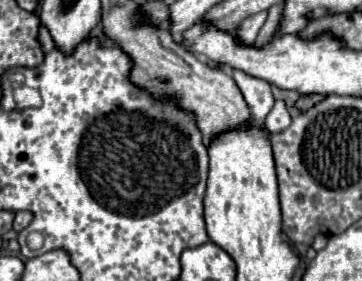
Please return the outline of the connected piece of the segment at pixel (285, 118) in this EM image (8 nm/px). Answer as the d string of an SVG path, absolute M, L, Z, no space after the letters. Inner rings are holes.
M276 101L272 111L266 117L266 127L268 127L270 133L280 133L288 125L290 125L290 115L286 111L286 105L284 105L284 101Z

